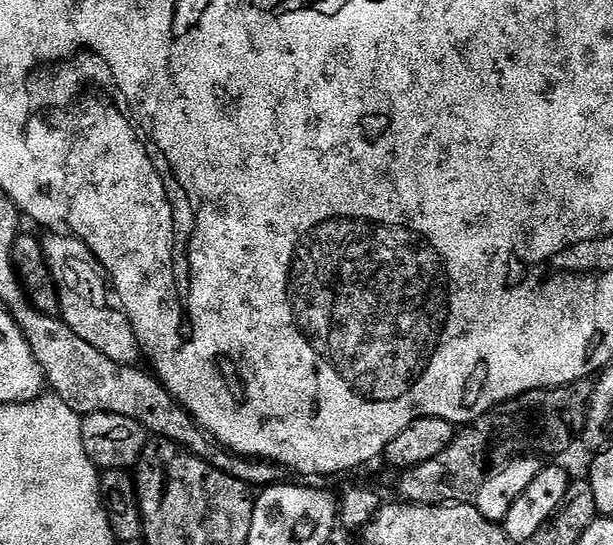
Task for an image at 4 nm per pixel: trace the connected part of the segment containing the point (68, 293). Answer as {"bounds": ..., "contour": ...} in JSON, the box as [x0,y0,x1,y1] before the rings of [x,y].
{"bounds":[42,232,141,365],"contour":[[[51,232],[48,238],[42,239],[45,260],[49,264],[49,272],[55,281],[59,297],[59,314],[63,322],[86,340],[93,344],[97,352],[109,356],[109,360],[117,360],[117,364],[136,365],[141,358],[139,341],[133,332],[133,324],[128,320],[118,305],[107,306],[107,290],[109,294],[109,275],[97,260],[97,256],[80,238],[70,232]]]}

